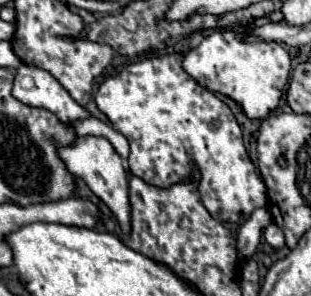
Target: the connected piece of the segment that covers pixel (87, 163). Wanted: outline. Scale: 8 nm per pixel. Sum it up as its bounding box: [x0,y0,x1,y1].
[57,137,131,235]

